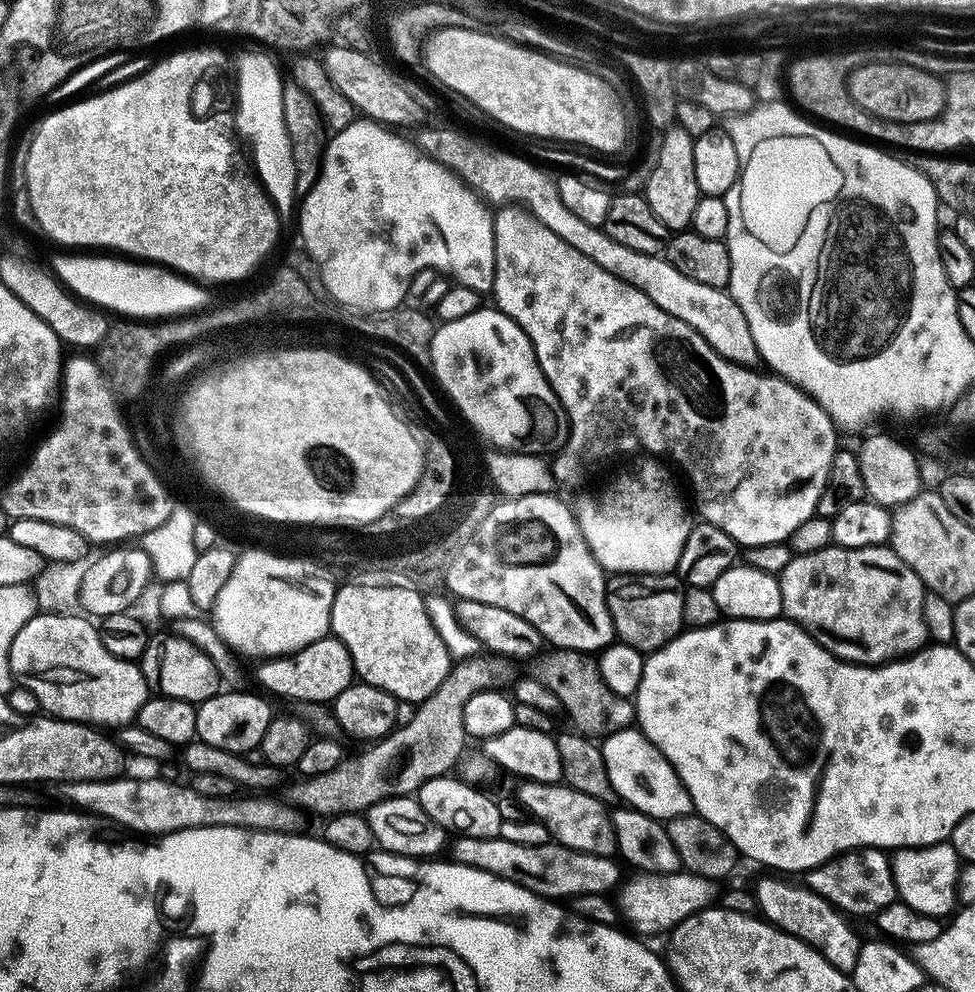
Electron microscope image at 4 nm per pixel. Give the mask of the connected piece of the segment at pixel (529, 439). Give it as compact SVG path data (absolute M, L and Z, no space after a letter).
M481 306L466 318L443 321L432 334L430 369L436 375L435 383L447 386L490 445L509 452L548 454L551 448L565 447L568 439L568 416L550 382L538 366L534 346L528 335L504 312L492 306Z

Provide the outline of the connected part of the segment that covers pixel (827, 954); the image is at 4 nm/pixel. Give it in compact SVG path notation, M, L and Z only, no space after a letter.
M768 880L754 888L754 895L763 919L818 950L818 954L822 954L826 962L834 965L839 972L850 974L854 966L858 966L861 937L856 937L855 930L844 921L847 919L839 909L822 899L817 892L807 886L798 888L794 884L783 884L780 880Z

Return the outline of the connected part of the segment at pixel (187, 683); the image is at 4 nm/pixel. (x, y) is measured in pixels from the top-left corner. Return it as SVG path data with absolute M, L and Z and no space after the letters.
M172 630L160 632L157 636L156 633L149 635L148 644L138 663L148 685L161 696L178 698L199 706L222 688L218 670L207 653L194 646L194 642L176 635Z

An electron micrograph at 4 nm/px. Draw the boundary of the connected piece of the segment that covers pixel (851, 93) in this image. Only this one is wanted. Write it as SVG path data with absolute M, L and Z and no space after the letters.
M879 62L860 64L846 76L848 97L862 110L889 124L913 124L926 122L940 115L944 108L946 84L935 72L927 72L909 64Z

